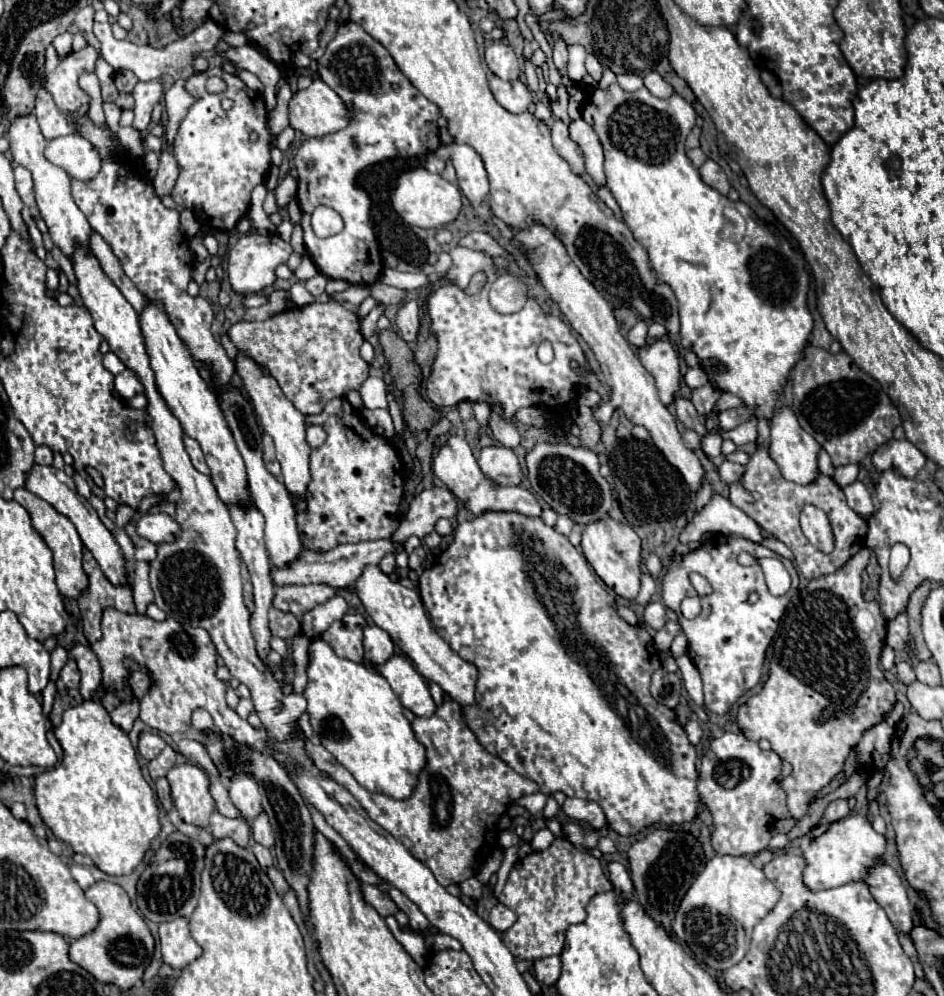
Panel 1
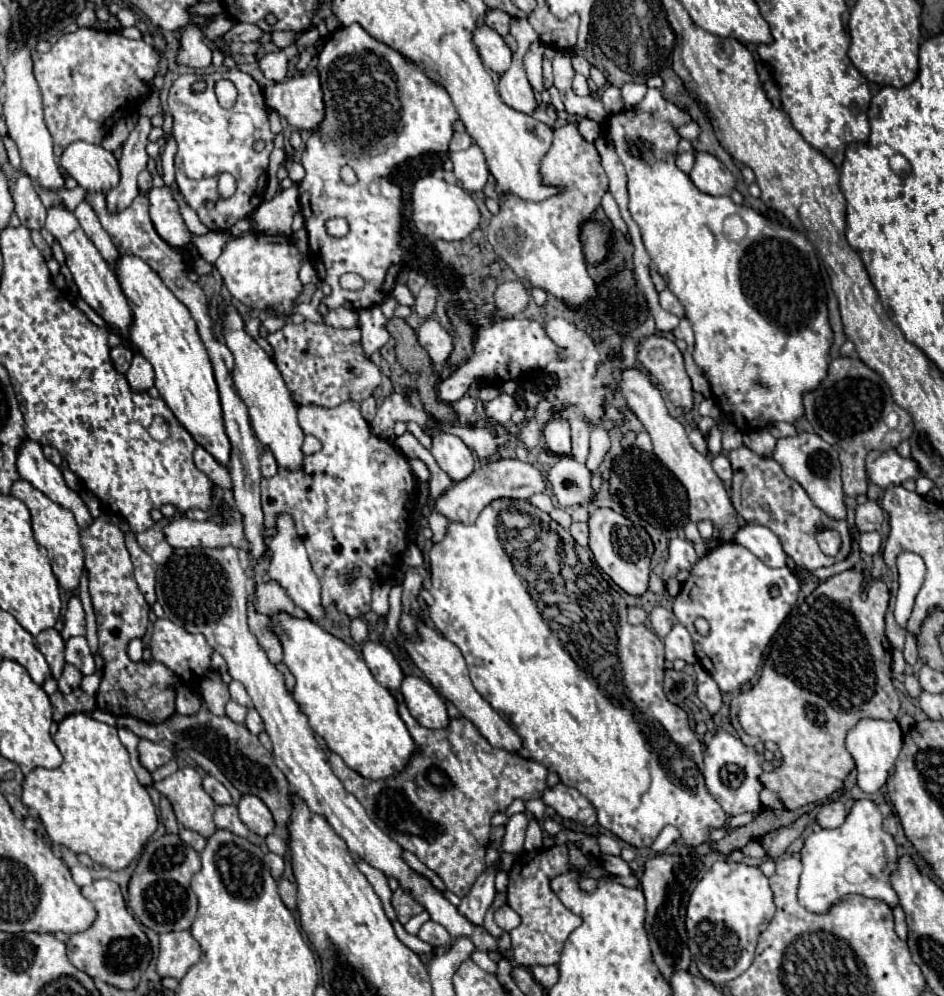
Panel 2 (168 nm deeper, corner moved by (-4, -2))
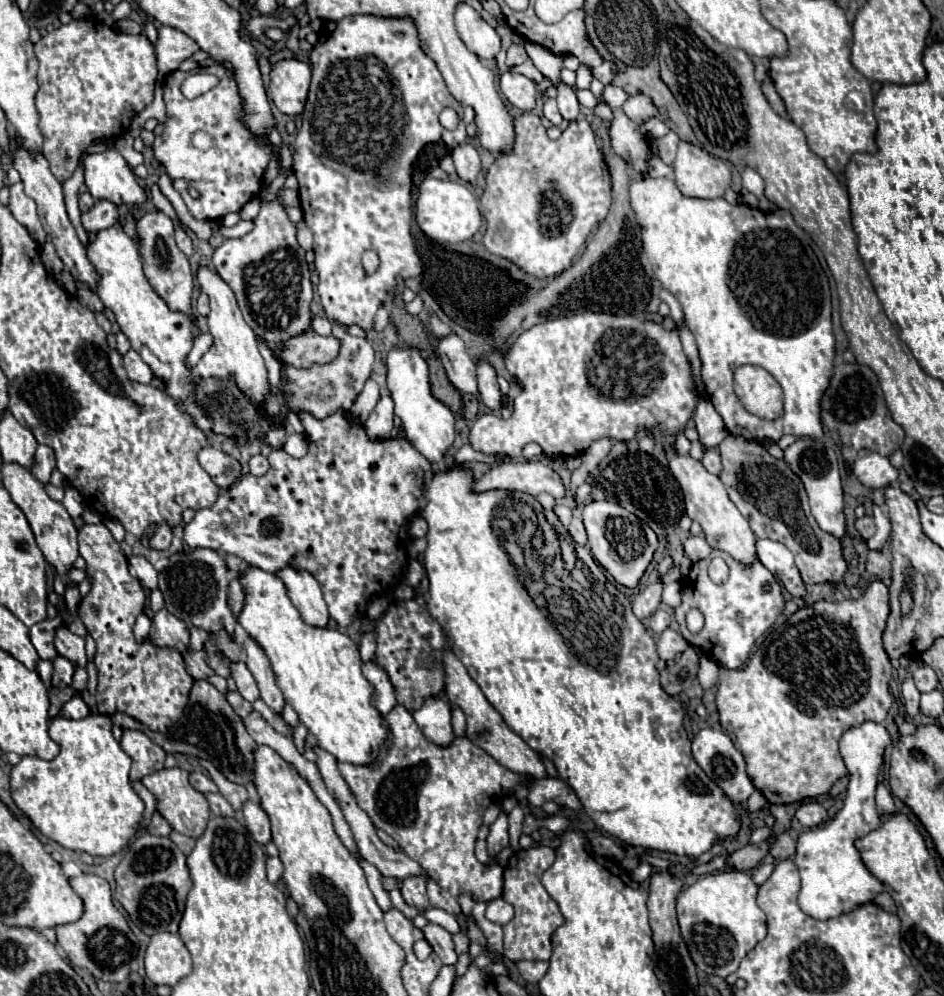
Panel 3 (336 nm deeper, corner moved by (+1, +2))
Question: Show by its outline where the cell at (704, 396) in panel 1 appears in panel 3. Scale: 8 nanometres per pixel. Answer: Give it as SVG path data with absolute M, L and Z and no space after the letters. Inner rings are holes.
M702 396L698 400L698 406L696 406L694 414L694 422L696 422L696 428L698 428L698 434L700 434L700 442L704 448L714 448L718 446L724 438L728 438L728 430L720 418L720 414L714 410L712 402Z

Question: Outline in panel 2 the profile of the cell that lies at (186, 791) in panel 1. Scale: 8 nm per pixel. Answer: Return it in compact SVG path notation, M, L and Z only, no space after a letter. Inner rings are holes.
M181 768L175 774L153 782L153 788L161 792L173 806L177 822L209 838L217 828L213 824L213 812L217 804L201 786L201 774L195 768Z

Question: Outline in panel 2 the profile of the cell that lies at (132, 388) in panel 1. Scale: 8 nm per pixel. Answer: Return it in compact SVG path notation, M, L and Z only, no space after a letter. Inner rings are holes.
M135 352L135 358L127 370L127 380L129 380L129 386L131 390L135 392L143 392L143 390L149 390L155 382L155 374L153 374L153 366L139 354Z

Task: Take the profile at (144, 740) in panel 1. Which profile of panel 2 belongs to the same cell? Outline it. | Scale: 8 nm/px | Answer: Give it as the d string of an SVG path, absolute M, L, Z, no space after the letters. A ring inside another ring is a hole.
M145 738L139 742L137 750L139 750L139 762L149 772L161 768L163 764L167 764L173 758L173 750L169 746L159 744L159 742L151 742L151 740L145 740Z

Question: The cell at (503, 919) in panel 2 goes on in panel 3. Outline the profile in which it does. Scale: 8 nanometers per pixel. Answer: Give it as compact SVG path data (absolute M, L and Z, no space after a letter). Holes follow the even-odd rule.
M502 898L490 900L488 908L486 908L486 918L490 922L494 922L494 924L504 926L504 924L508 924L514 918L514 908L508 902L504 902Z

